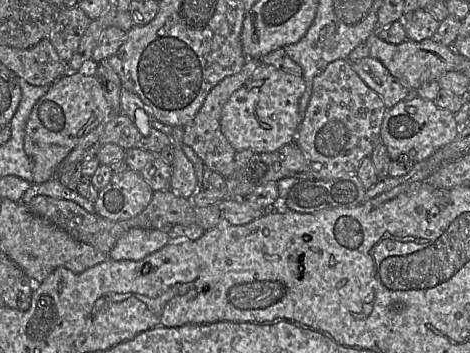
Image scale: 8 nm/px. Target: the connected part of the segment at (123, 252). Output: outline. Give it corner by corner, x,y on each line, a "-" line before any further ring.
131,228
115,243
108,258
138,261
158,251
171,241
168,232
159,229

